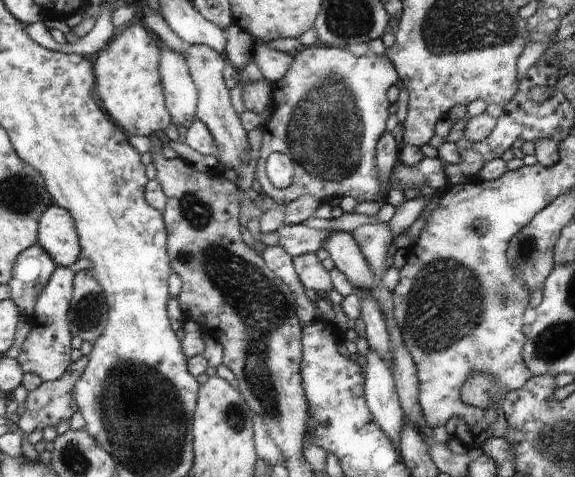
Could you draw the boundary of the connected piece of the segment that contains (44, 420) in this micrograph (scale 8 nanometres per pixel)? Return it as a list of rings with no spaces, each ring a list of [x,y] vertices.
[[[88,356],[72,362],[59,380],[42,382],[41,386],[28,393],[25,403],[26,411],[20,418],[19,427],[23,432],[44,431],[56,427],[60,421],[70,419],[77,412],[74,403],[74,383],[88,363]]]

